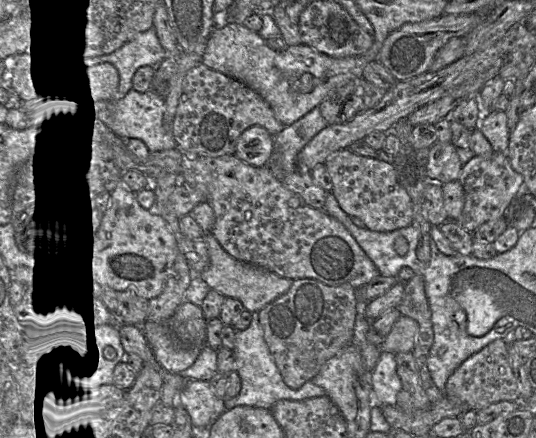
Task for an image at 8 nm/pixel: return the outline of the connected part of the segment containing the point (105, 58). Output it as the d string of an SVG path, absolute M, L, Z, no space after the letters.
M152 27L137 33L131 40L113 52L98 57L81 58L73 66L73 71L97 63L114 67L118 74L115 97L122 97L132 88L132 78L138 68L143 66L156 67L165 56L165 50Z

